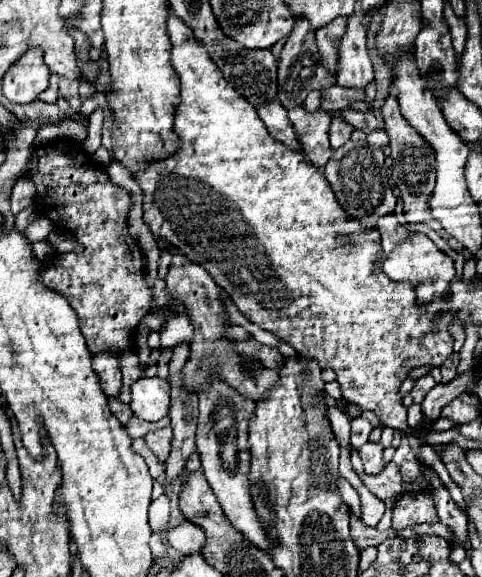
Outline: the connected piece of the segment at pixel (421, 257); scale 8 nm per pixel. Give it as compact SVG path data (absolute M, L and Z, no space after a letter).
M413 234L405 242L401 242L391 252L391 256L383 260L383 272L393 282L411 282L415 286L415 306L427 306L437 298L445 298L449 294L449 284L455 278L453 260L447 254L443 254L425 234Z

